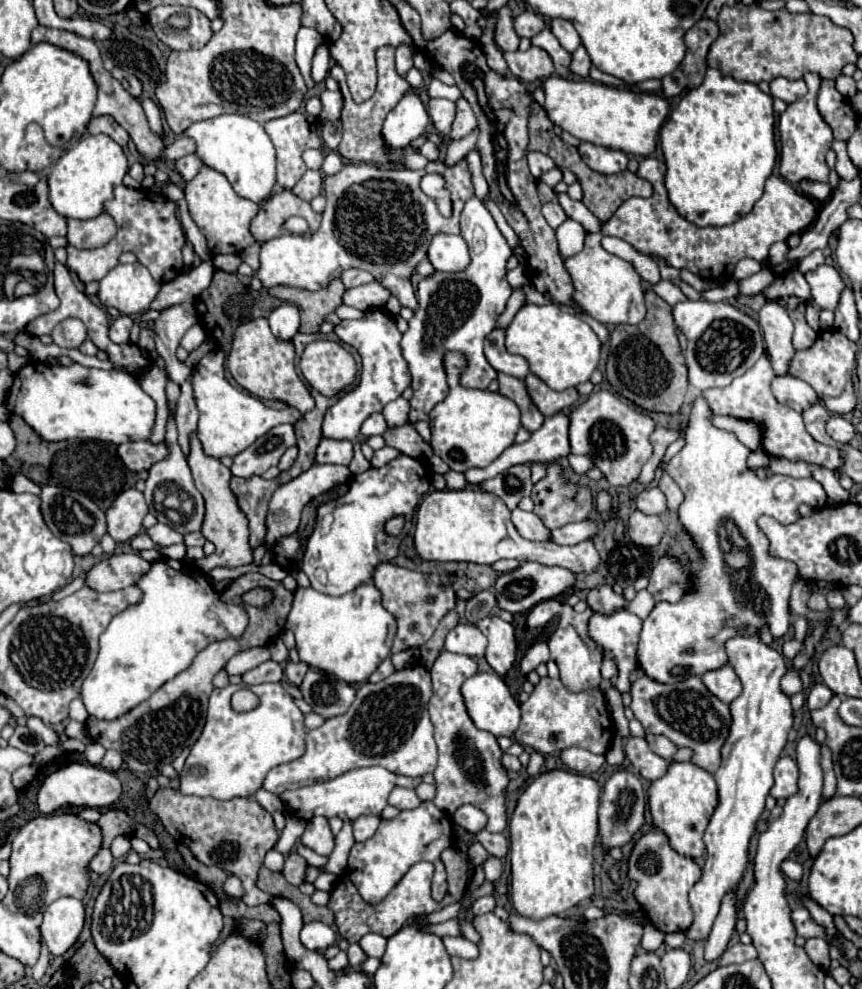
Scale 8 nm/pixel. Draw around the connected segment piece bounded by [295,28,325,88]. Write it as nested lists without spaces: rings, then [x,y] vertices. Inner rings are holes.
[[[301,28],[297,34],[297,48],[295,48],[295,60],[297,66],[305,78],[307,88],[313,88],[315,82],[311,80],[311,60],[317,52],[317,48],[323,44],[325,40],[321,38],[321,34],[315,28]]]

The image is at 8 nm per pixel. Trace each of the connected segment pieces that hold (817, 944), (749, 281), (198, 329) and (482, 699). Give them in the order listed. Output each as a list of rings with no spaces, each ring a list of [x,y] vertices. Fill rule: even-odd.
[[[809,938],[803,948],[815,966],[821,970],[829,968],[829,942],[825,938]]]
[[[763,268],[761,272],[745,278],[745,280],[739,280],[737,286],[739,286],[739,294],[743,296],[751,296],[751,294],[759,294],[763,292],[769,284],[773,284],[775,278],[773,278],[773,272],[769,268]]]
[[[195,324],[195,326],[189,328],[189,330],[185,332],[185,336],[181,338],[181,346],[183,346],[187,352],[191,352],[191,350],[195,350],[205,338],[207,338],[207,334],[205,334],[203,326],[201,326],[201,324]]]
[[[477,672],[475,676],[471,676],[463,682],[461,692],[463,692],[463,698],[465,698],[467,712],[469,712],[471,720],[475,722],[475,726],[479,730],[487,730],[495,736],[513,736],[513,732],[517,730],[517,726],[521,722],[519,704],[515,702],[509,688],[505,686],[505,682],[497,674]]]

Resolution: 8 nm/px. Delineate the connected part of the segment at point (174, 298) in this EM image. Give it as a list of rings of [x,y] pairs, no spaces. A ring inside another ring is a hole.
[[[201,260],[201,264],[195,266],[189,274],[181,274],[173,282],[163,284],[151,308],[161,310],[161,308],[175,306],[181,302],[193,302],[209,286],[209,282],[213,280],[213,272],[215,272],[213,262]]]

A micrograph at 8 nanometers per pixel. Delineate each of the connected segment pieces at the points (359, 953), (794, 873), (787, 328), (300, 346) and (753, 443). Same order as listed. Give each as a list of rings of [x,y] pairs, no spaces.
[[[351,944],[347,954],[349,954],[349,966],[353,966],[353,968],[361,968],[361,964],[367,960],[367,954],[363,952],[363,948],[359,944]]]
[[[783,860],[783,862],[781,862],[781,872],[783,872],[785,876],[789,876],[791,880],[801,880],[801,874],[803,874],[801,864],[795,862],[795,860]]]
[[[767,300],[759,312],[759,326],[767,344],[767,354],[771,358],[773,370],[777,376],[787,374],[789,358],[795,354],[791,346],[793,322],[787,314],[787,308],[775,300]]]
[[[298,332],[293,336],[293,344],[295,344],[295,367],[299,369],[299,362],[301,356],[303,354],[304,348],[309,344],[309,342],[313,342],[313,340],[319,339],[328,339],[335,341],[335,336],[337,336],[334,332],[328,335],[323,335],[321,333],[316,334],[303,334]]]
[[[719,414],[711,416],[711,422],[717,428],[733,432],[739,438],[739,442],[745,444],[749,450],[763,452],[763,448],[761,448],[761,432],[753,422],[745,422],[745,420],[737,420],[737,418],[729,418],[729,416],[719,416]]]

